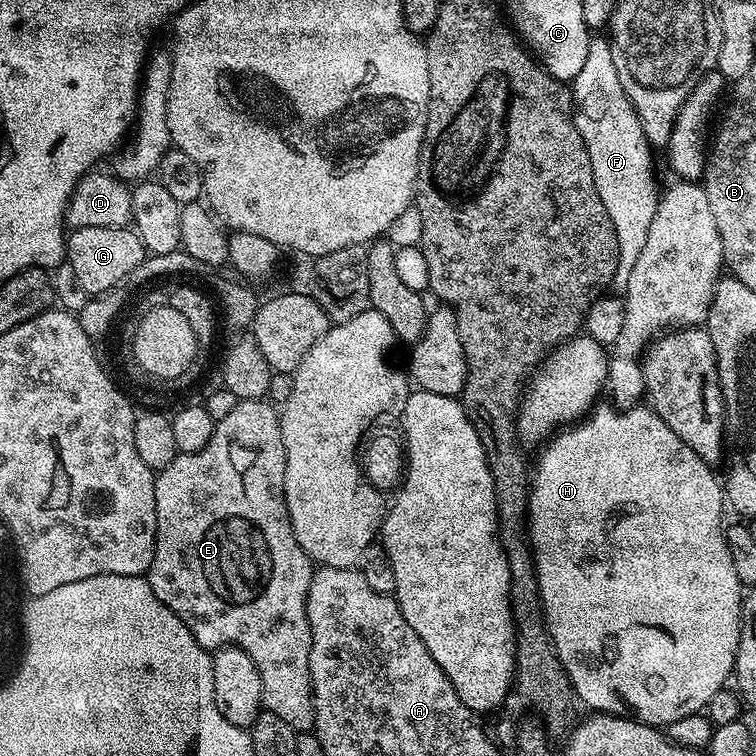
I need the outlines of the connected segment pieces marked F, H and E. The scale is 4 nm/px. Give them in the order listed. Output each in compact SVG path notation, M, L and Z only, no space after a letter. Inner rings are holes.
M640 121L636 124L636 132L642 132L640 140L596 140L596 164L591 164L598 196L618 238L618 267L608 288L612 296L619 298L623 298L630 286L631 271L646 242L660 197L652 168L654 154Z
M597 403L587 418L557 431L540 450L536 465L533 463L530 468L526 535L544 607L544 627L548 629L556 656L576 691L577 701L596 714L626 716L653 726L667 726L670 722L678 722L678 718L686 718L695 712L703 713L710 698L714 698L714 694L718 694L733 675L740 637L742 585L734 570L734 562L730 562L730 550L724 537L726 497L721 477L715 476L713 465L699 458L647 406L617 410L611 403Z
M267 399L237 400L234 410L216 422L214 434L210 434L210 442L197 452L182 452L176 455L170 466L159 469L155 473L156 485L156 545L154 546L154 562L146 573L150 590L164 605L194 634L194 638L209 650L219 650L229 646L246 650L250 654L250 662L258 666L258 678L262 678L262 704L267 711L273 712L286 722L295 733L313 731L316 723L316 711L312 701L312 679L308 663L310 662L310 622L306 614L306 598L310 590L314 565L312 559L298 546L298 538L294 538L294 530L290 522L288 507L284 501L284 471L286 470L286 450L282 442L280 429L280 412Z

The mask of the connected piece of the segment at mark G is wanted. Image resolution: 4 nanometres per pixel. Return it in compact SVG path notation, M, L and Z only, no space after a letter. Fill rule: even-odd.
M86 226L77 228L66 240L66 264L72 267L76 284L89 297L102 294L123 285L132 270L138 268L146 257L146 249L140 235L131 227Z

